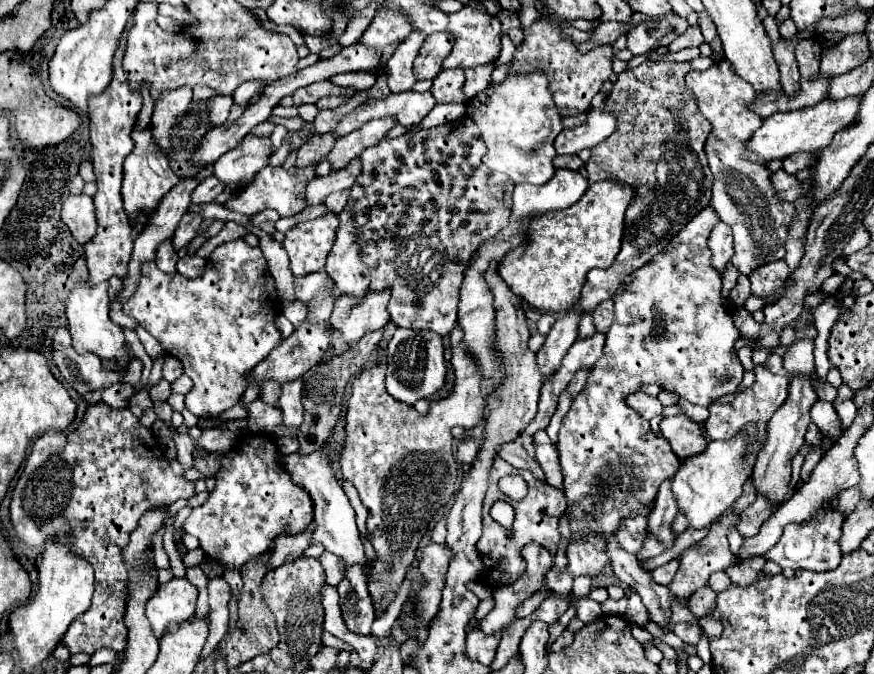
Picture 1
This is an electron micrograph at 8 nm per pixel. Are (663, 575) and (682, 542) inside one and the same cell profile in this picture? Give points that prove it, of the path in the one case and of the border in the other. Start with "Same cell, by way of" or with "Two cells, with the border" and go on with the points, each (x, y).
Two cells, with the border (652, 571), (657, 569), (657, 567), (662, 567), (663, 565), (666, 565), (667, 563), (669, 563), (669, 561), (672, 561), (673, 559), (680, 558)

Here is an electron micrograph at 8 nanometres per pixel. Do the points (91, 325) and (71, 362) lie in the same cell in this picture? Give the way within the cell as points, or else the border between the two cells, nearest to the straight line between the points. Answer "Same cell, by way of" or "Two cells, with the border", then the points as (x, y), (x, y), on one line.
Two cells, with the border (68, 328), (69, 333), (72, 337), (73, 347), (75, 348), (75, 351), (77, 351), (78, 354), (93, 354), (96, 355), (100, 360), (102, 360)

